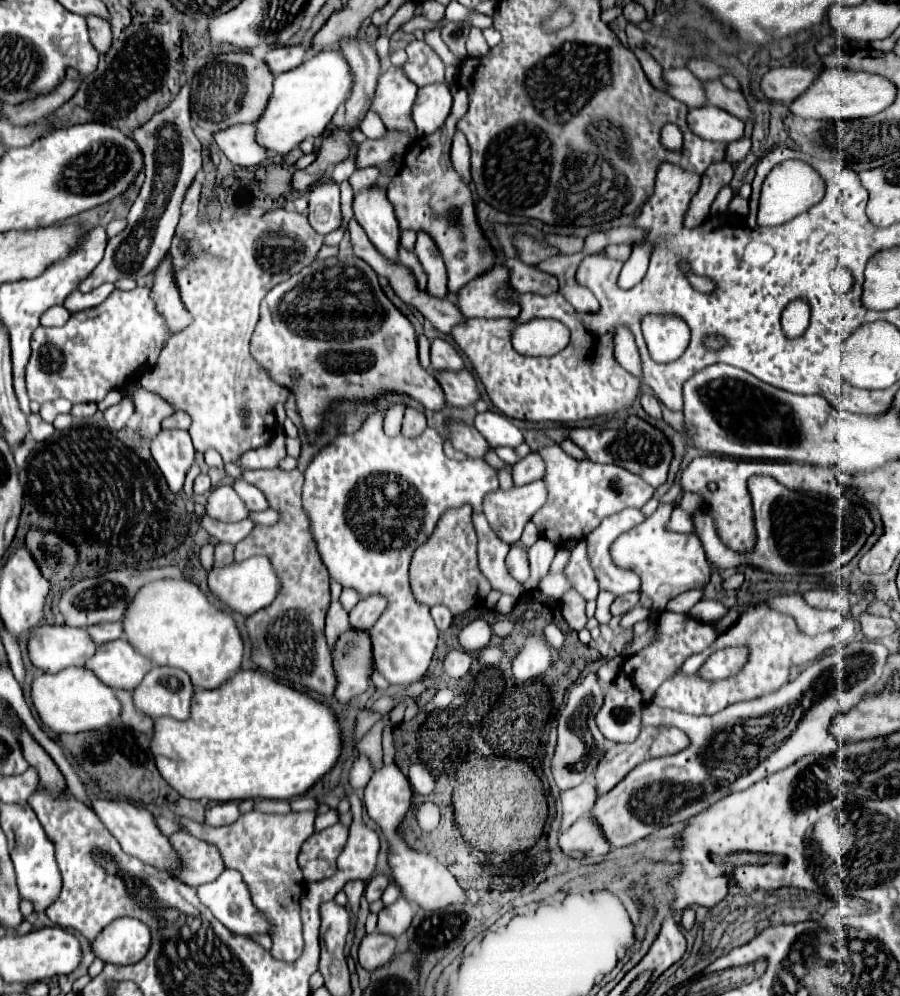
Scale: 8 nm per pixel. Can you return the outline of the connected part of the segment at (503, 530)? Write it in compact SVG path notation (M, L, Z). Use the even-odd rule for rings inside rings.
M536 480L528 486L510 490L498 488L486 494L482 510L496 536L506 544L514 544L520 540L526 522L532 518L536 510L540 510L544 502L546 502L544 482Z

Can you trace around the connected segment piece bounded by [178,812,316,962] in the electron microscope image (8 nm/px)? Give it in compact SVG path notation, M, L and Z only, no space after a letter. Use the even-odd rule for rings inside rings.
M248 812L242 814L230 826L208 826L198 824L188 818L178 818L182 828L218 846L226 868L234 868L242 874L250 888L252 902L260 908L272 922L272 950L270 954L284 962L296 962L304 950L302 920L300 920L300 896L304 890L304 878L300 874L296 856L304 840L314 832L314 812L288 812L288 814L262 814Z

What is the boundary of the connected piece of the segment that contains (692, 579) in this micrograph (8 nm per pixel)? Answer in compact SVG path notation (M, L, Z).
M660 504L658 510L648 516L640 526L624 532L610 546L610 556L616 566L632 570L640 576L640 592L652 600L652 612L664 612L668 600L686 590L704 590L710 580L712 566L704 556L704 548L696 534L670 532L666 528L674 504Z

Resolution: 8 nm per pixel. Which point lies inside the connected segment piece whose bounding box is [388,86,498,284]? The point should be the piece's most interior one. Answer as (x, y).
(428, 195)

